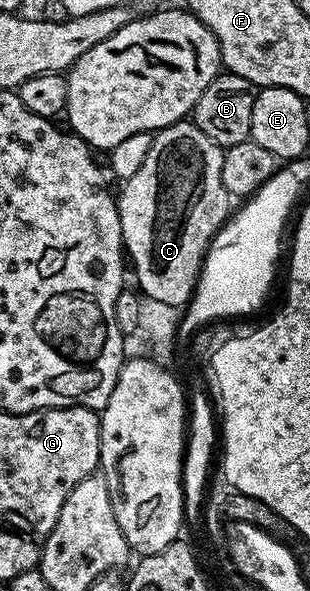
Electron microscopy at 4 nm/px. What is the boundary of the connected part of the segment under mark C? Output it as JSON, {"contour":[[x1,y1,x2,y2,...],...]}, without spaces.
{"contour":[[185,118,153,135,146,162,134,178,123,181,124,189,118,192,120,225,126,256,131,267,136,267,143,295,170,302,170,306,184,306,191,301,204,257,230,216,230,197,222,182,223,161,220,145]]}

